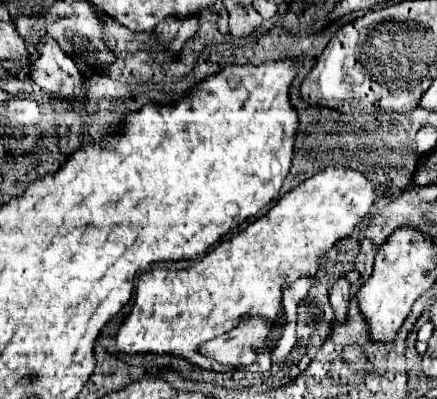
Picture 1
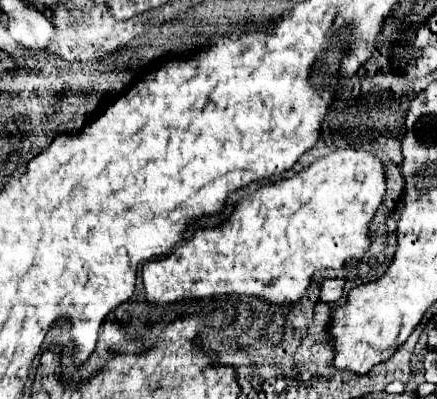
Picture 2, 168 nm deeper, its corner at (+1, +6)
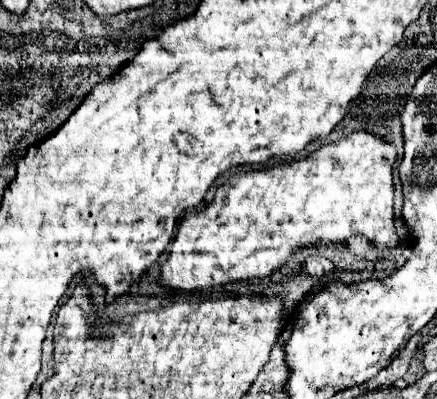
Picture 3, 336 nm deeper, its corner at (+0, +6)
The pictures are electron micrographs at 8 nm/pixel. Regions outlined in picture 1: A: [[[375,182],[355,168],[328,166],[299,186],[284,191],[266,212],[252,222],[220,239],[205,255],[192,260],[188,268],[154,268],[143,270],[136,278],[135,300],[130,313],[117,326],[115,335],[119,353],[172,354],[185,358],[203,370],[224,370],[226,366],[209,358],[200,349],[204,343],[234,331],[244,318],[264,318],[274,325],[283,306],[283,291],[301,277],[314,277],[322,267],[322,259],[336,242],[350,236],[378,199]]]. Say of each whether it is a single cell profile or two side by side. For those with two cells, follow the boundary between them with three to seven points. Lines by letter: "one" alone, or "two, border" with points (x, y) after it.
A: one

